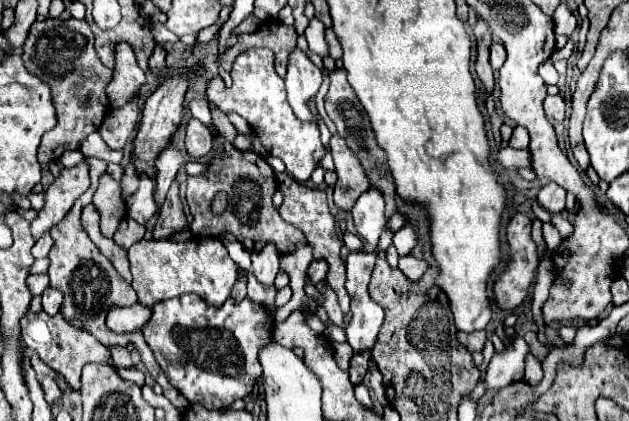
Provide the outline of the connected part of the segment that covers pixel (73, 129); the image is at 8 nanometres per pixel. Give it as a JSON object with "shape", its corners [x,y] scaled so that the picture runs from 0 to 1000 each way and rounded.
{"shape":[[[57,45],[35,107],[35,145],[38,159],[83,216],[92,292],[67,321],[67,340],[60,349],[60,382],[79,387],[95,378],[105,354],[124,354],[130,330],[162,297],[172,264],[165,207],[169,192],[175,192],[178,169],[156,145],[149,121],[149,78],[137,50],[124,45]]]}

